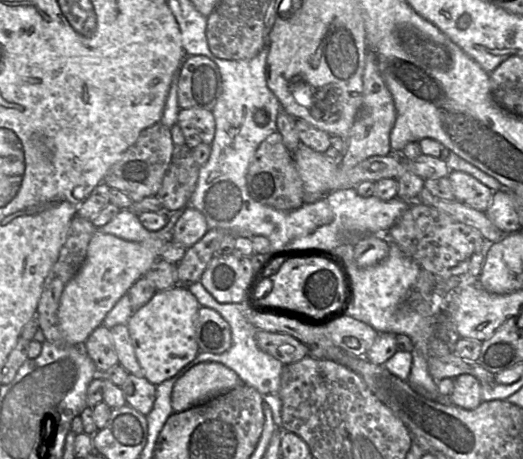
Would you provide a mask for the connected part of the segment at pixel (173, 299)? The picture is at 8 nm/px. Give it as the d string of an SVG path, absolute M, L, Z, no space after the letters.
M175 285L157 291L151 300L134 311L127 328L136 357L142 368L142 376L157 386L171 379L193 361L200 350L196 342L196 319L200 304L185 285Z

